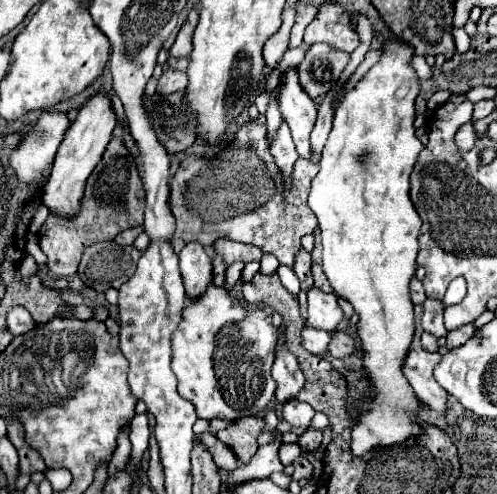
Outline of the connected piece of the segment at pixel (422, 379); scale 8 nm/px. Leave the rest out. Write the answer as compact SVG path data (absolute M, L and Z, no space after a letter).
M417 324L415 338L403 360L403 374L409 380L409 384L413 386L419 400L429 404L433 410L441 412L441 410L445 410L447 392L437 384L437 380L433 376L433 368L439 364L441 356L437 352L433 352L433 354L423 352L419 340L421 340L421 326Z

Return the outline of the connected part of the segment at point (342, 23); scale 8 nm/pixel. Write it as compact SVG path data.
M325 2L305 30L305 44L311 46L315 42L325 42L351 54L359 44L359 36L351 24L351 14L335 2Z

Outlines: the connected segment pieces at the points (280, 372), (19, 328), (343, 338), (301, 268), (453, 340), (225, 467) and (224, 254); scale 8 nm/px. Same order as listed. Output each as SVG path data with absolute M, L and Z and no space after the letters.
M281 336L277 344L277 358L273 364L273 380L277 382L277 404L295 400L303 388L303 372L299 368L299 362L297 358L293 358L293 354L289 354L289 350L283 348Z
M11 308L7 314L7 328L13 336L21 336L35 328L35 320L25 308Z
M335 330L333 332L333 346L329 348L329 354L335 358L347 358L355 352L355 342L351 336L347 336L347 332L343 330Z
M299 250L295 256L295 266L293 266L299 282L301 282L301 290L309 292L309 288L313 286L313 276L311 276L311 254L307 250Z
M467 324L467 326L461 326L461 328L455 328L447 334L447 348L453 348L453 346L459 346L463 344L469 336L473 336L475 332L475 326L473 324Z
M203 432L203 434L199 434L197 440L211 452L213 462L219 466L219 470L221 470L223 474L233 472L233 470L239 466L239 458L237 458L237 454L235 454L227 444L223 444L219 438L215 438L211 432Z
M219 238L217 242L213 242L213 250L217 256L221 256L225 266L231 266L233 262L243 262L243 264L259 262L261 256L265 254L265 250L261 250L259 246L241 244L241 242L229 240L229 238Z

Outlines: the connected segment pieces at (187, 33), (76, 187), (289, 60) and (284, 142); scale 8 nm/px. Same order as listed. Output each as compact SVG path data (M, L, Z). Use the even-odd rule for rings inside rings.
M191 10L187 22L185 22L183 28L179 30L179 36L177 36L173 48L169 50L171 56L181 58L181 56L189 56L189 54L191 54L191 50L193 50L193 42L191 42L191 38L193 38L193 30L195 30L197 22L199 22L199 12L197 12L197 10Z
M99 92L93 98L87 100L87 104L79 110L75 122L69 126L69 130L65 132L65 140L61 142L61 150L57 152L55 164L53 164L53 172L49 176L49 182L43 190L43 204L61 214L61 216L73 216L79 210L79 200L83 198L83 190L85 190L85 182L91 176L93 168L99 164L113 128L117 124L113 106L111 106L111 98L107 92Z
M299 46L299 48L287 50L287 52L283 54L277 70L283 70L285 66L297 66L297 64L301 64L301 58L305 56L305 52L307 52L307 46Z
M281 122L279 130L273 134L271 150L273 150L275 162L277 162L277 166L281 168L285 180L289 180L289 174L291 174L291 170L293 170L293 162L297 160L297 152L295 152L291 134L289 134L289 126L285 126L285 122Z

